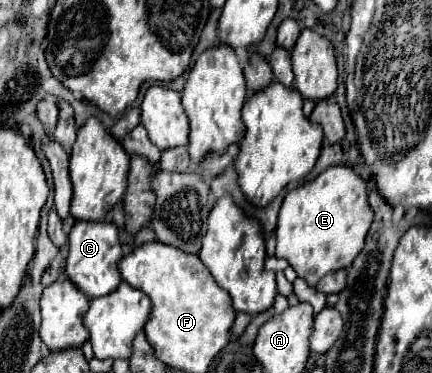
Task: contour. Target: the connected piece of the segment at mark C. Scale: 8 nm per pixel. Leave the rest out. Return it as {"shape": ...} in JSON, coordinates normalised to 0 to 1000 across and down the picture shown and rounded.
{"shape":[[[174,598],[160,625],[160,684],[150,694],[155,743],[206,796],[238,796],[266,780],[280,759],[271,721],[275,694],[285,689],[285,662],[275,651],[275,614],[266,598]]]}

